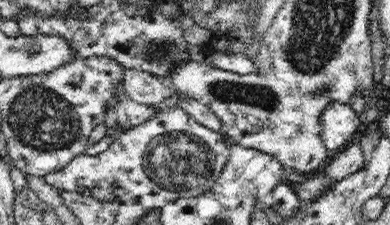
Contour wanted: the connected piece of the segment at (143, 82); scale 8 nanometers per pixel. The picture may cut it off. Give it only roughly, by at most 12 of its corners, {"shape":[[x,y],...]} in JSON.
{"shape":[[129,70],[124,90],[155,105],[175,91],[164,77]]}

